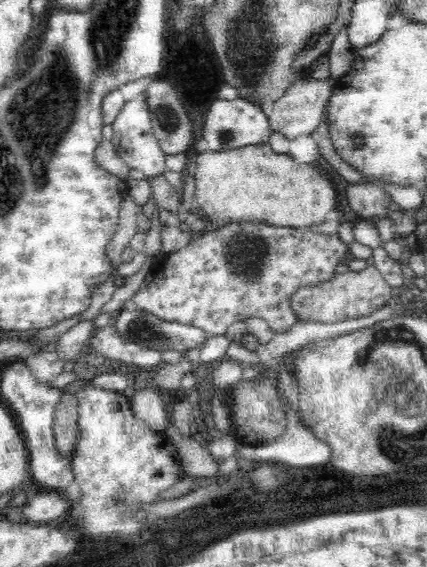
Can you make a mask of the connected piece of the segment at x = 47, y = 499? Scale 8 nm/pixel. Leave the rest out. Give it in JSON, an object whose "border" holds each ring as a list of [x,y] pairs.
{"border":[[[53,490],[51,493],[40,493],[30,497],[22,505],[22,513],[28,522],[47,523],[68,512],[71,503],[64,492]]]}

